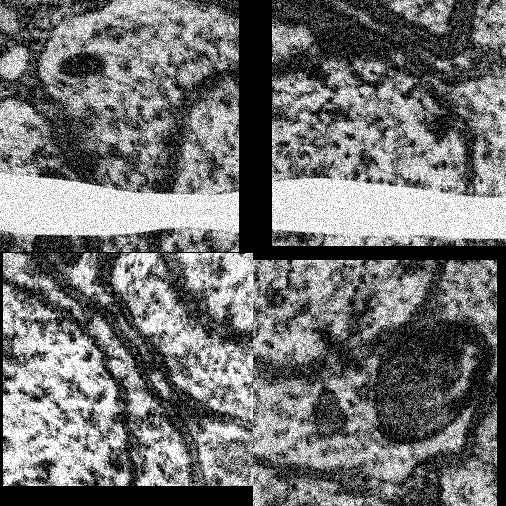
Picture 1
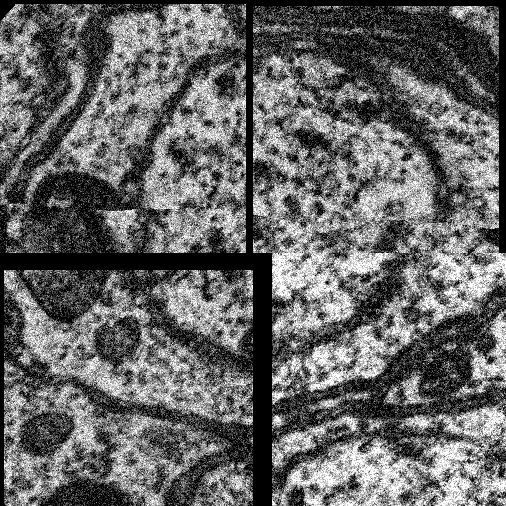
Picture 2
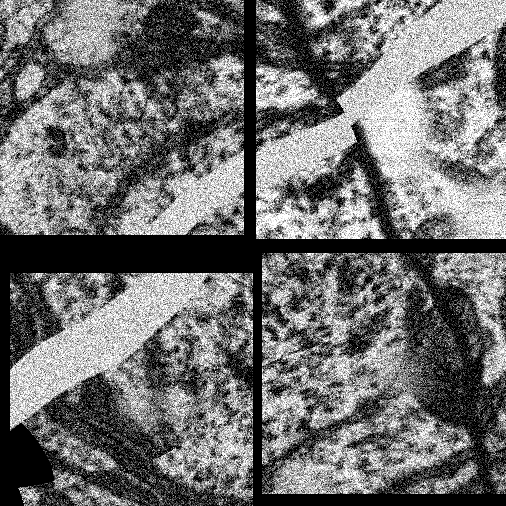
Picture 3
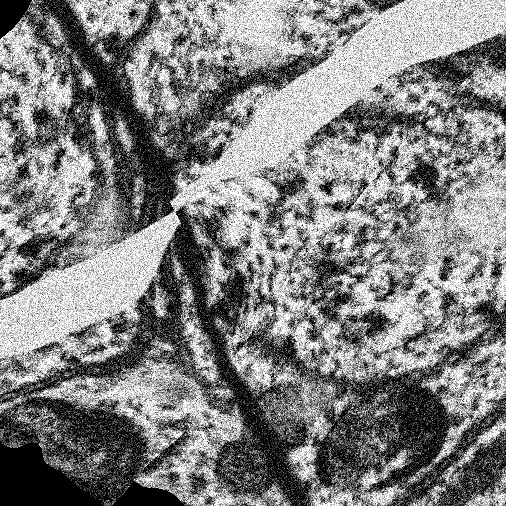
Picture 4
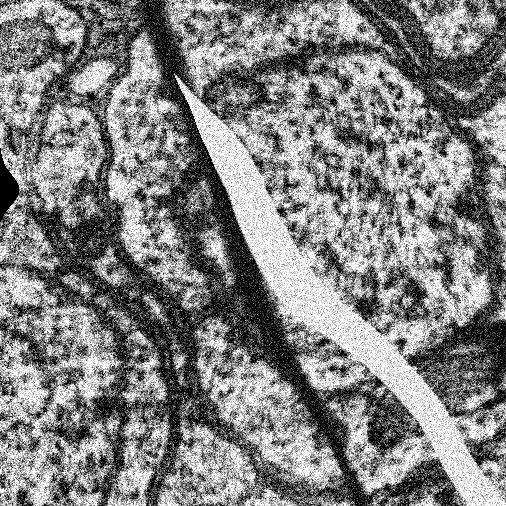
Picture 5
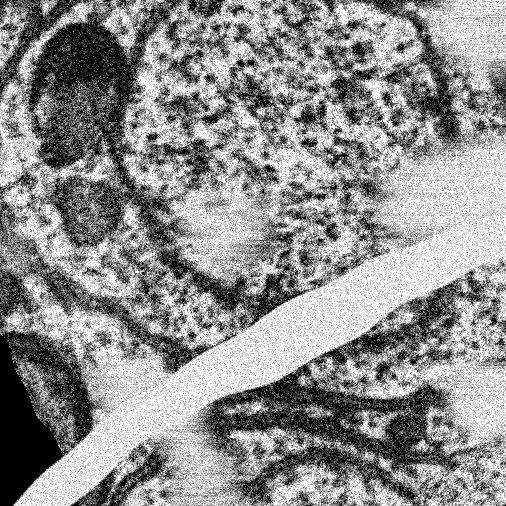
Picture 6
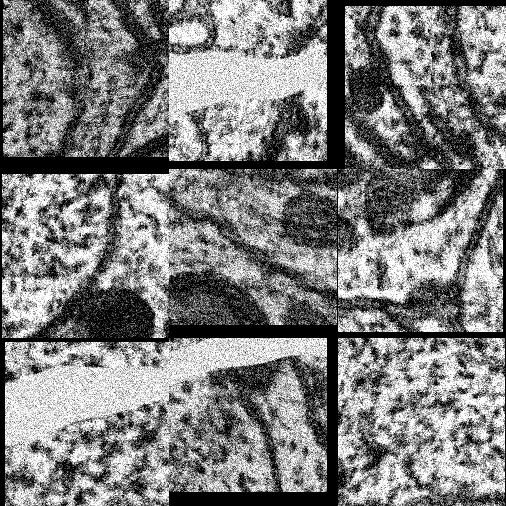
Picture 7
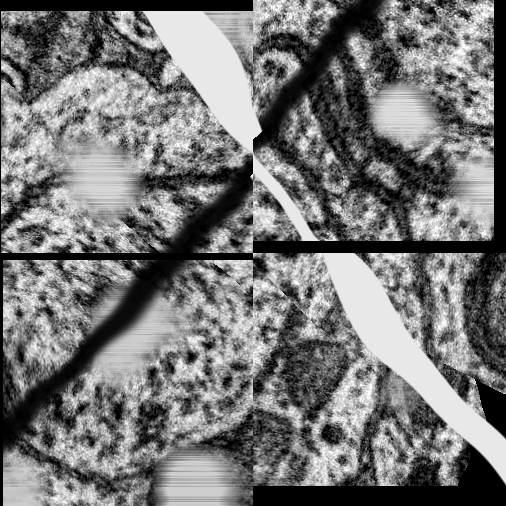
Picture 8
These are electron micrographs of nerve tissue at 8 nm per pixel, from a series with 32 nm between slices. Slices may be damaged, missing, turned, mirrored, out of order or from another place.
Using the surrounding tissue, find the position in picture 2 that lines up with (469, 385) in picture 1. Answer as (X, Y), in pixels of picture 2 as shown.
(8, 221)

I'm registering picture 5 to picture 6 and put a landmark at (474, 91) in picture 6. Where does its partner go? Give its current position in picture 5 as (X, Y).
(285, 21)

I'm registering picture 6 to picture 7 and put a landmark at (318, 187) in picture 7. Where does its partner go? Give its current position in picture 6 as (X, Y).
(117, 185)

